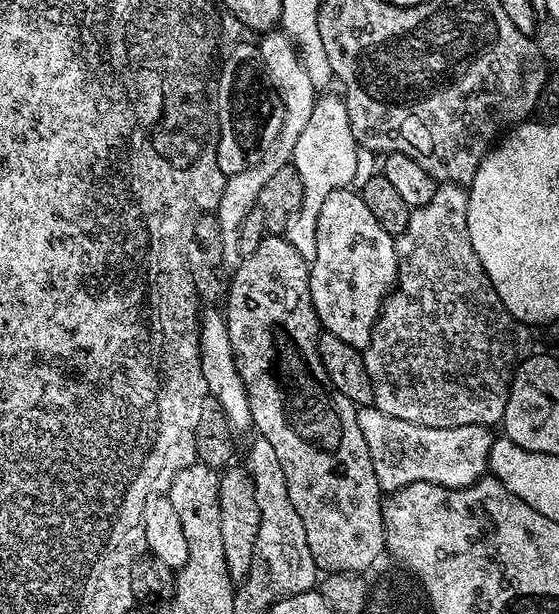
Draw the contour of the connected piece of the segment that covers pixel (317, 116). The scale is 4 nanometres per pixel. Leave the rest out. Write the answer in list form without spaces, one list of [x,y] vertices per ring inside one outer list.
[[[327,92],[316,97],[313,116],[309,116],[309,124],[305,124],[301,136],[297,136],[293,155],[293,165],[301,176],[303,185],[303,203],[297,224],[287,227],[285,237],[293,244],[293,248],[297,248],[297,252],[304,256],[315,253],[317,212],[321,212],[325,196],[329,196],[329,192],[346,190],[351,186],[357,167],[357,152],[360,149],[355,145],[346,101],[338,93],[335,93],[336,95],[331,93]]]

